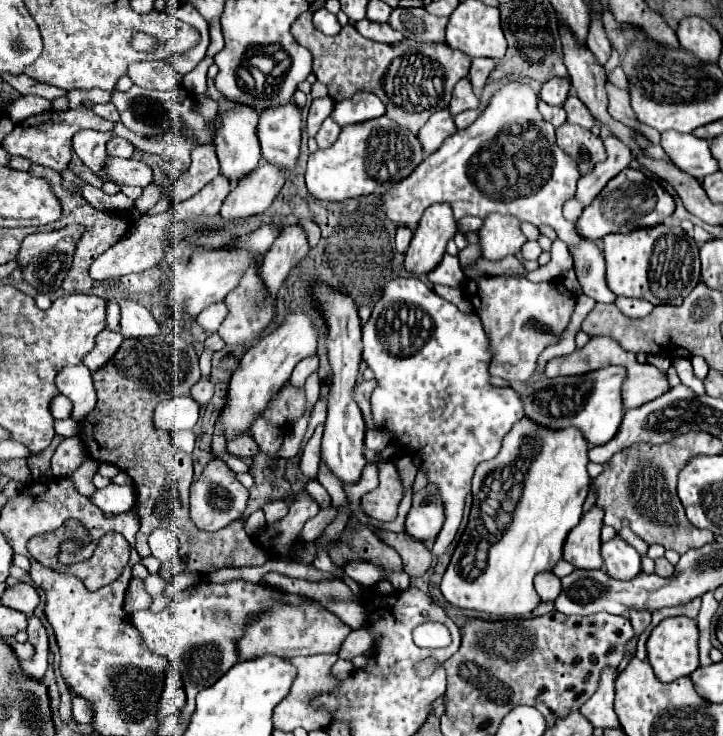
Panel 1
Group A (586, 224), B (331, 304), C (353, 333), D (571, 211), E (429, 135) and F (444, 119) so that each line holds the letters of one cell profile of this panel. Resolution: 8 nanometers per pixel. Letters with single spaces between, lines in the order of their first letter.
A
B C
D
E F

